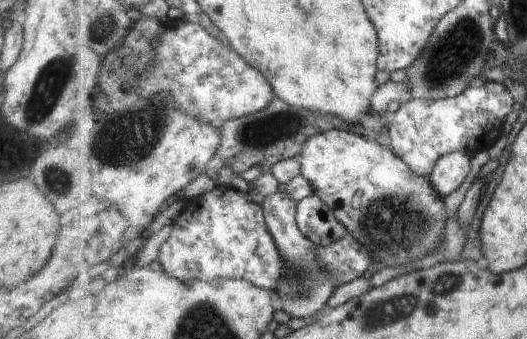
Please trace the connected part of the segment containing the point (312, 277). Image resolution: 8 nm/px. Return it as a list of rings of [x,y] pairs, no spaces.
[[[278,190],[268,195],[262,204],[270,230],[282,249],[285,263],[289,266],[285,278],[281,281],[281,286],[276,288],[278,294],[282,296],[282,309],[286,310],[292,316],[291,318],[312,318],[328,307],[327,302],[334,294],[334,290],[343,283],[335,280],[332,272],[328,272],[324,260],[318,254],[320,246],[317,242],[310,240],[310,236],[302,232],[298,224],[299,203],[290,197],[288,192]]]

